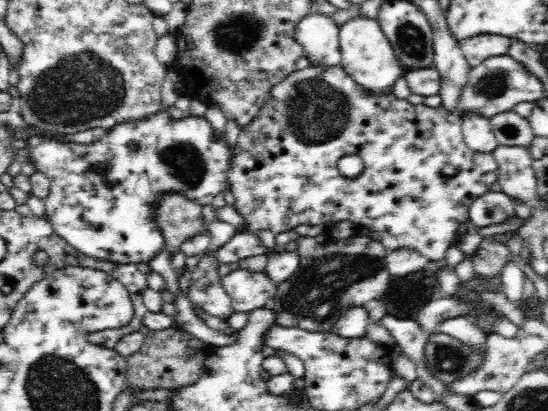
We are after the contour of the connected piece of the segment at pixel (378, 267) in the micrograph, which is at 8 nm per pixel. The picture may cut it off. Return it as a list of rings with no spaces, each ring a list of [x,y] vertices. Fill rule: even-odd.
[[[357,235],[345,242],[301,236],[296,242],[299,267],[287,281],[276,284],[276,294],[271,299],[277,326],[329,332],[343,313],[380,300],[388,288],[391,275],[385,265],[385,256],[389,251],[380,241]]]

